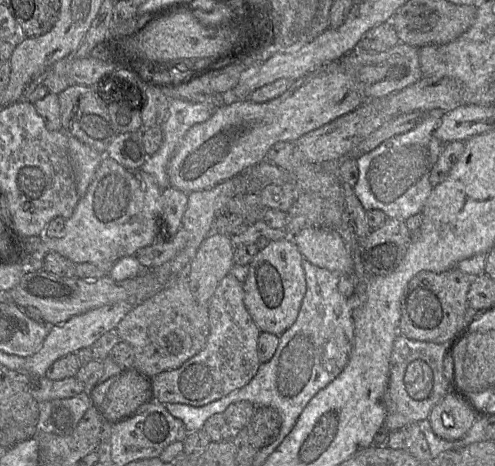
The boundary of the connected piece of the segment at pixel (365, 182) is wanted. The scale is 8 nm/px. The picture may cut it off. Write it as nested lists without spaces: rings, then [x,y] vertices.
[[[442,111],[424,113],[422,120],[412,130],[383,141],[370,152],[357,158],[359,178],[352,188],[366,211],[378,209],[382,210],[388,218],[406,221],[423,210],[433,189],[429,180],[430,173],[446,144],[435,137],[435,131],[441,123]]]

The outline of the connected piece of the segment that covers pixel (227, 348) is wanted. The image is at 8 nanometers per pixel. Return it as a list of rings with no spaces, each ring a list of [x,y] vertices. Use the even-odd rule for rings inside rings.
[[[231,273],[222,279],[209,300],[208,313],[210,332],[205,347],[178,369],[146,379],[151,387],[149,402],[204,406],[243,388],[256,375],[261,365],[258,357],[261,331],[245,306],[243,283]]]

